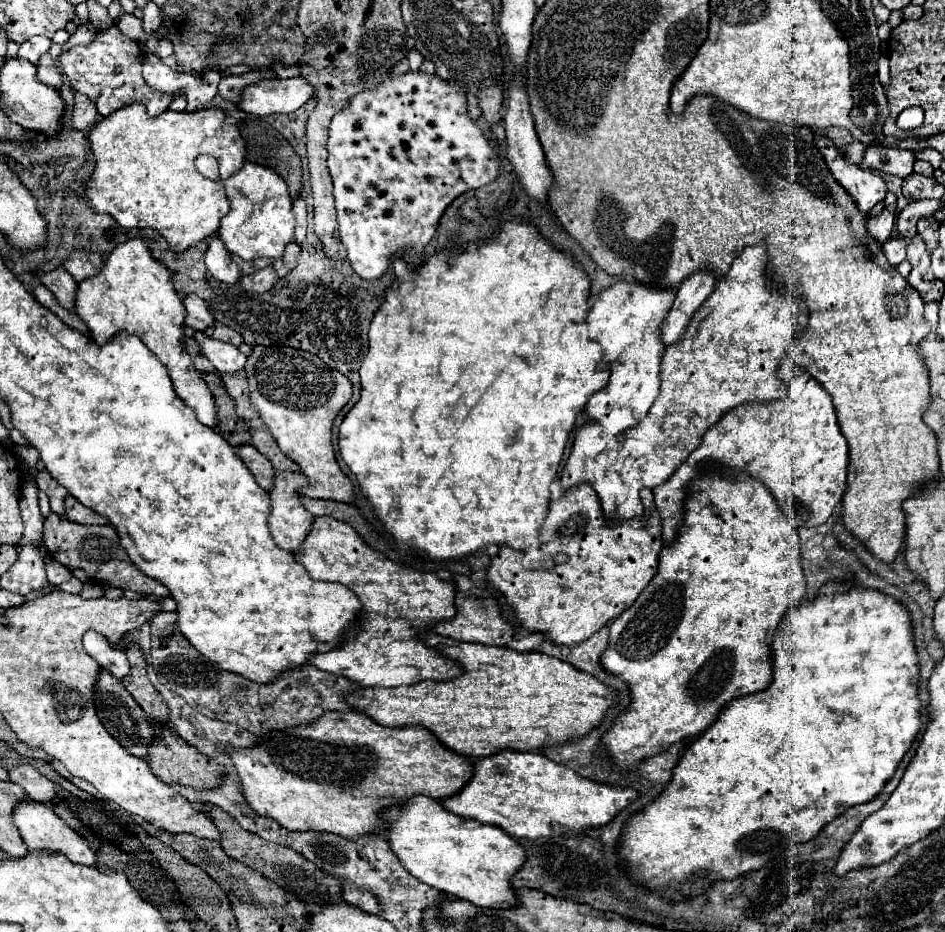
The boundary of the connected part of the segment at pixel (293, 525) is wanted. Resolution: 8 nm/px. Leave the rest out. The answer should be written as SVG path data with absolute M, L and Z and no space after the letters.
M276 472L274 490L270 492L270 534L278 542L278 546L288 552L302 550L302 544L314 524L314 516L300 502L298 488L304 486L308 486L304 474Z

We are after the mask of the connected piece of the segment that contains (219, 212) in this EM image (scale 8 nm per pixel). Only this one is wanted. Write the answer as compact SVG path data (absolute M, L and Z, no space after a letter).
M130 104L118 112L112 112L110 116L106 116L102 122L98 122L90 134L90 144L92 144L92 152L94 152L94 158L96 158L96 170L94 170L94 178L90 180L90 186L86 186L86 200L90 202L90 206L96 210L96 212L104 212L104 214L110 214L122 228L152 228L156 230L162 238L166 238L166 242L170 244L170 250L174 252L183 252L194 242L200 242L204 240L206 236L214 234L220 226L220 220L228 214L230 210L230 202L228 202L228 196L226 196L226 190L220 182L216 180L210 180L210 178L204 178L196 166L194 166L194 160L196 156L200 154L210 154L218 160L220 164L220 178L228 178L232 176L234 172L238 172L238 168L244 166L244 158L246 158L246 144L244 144L244 138L240 136L240 130L232 124L226 122L226 116L224 116L224 110L220 108L204 108L204 110L198 110L198 112L172 112L172 110L166 110L164 114L160 116L148 116L146 108L142 104Z

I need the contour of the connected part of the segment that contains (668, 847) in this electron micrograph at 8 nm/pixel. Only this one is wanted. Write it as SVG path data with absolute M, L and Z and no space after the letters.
M828 580L812 600L802 600L798 606L786 613L786 620L772 642L774 650L774 678L772 684L756 694L740 696L728 702L722 708L722 714L714 724L710 724L702 736L686 748L684 756L680 758L678 766L674 768L674 776L666 790L648 804L642 812L638 812L622 830L618 856L626 866L630 866L632 878L642 878L642 882L650 882L654 890L666 892L670 898L688 896L688 894L704 894L710 888L714 878L738 878L738 874L746 874L750 870L762 868L772 856L768 850L768 838L772 832L786 834L792 842L806 842L814 838L824 822L832 822L834 816L842 814L850 806L864 804L874 798L886 780L894 774L900 760L912 746L918 730L920 730L920 708L922 702L918 698L918 678L920 678L920 664L914 646L912 634L912 618L910 612L892 596L882 594L878 590L866 586L852 586L846 588L836 580Z

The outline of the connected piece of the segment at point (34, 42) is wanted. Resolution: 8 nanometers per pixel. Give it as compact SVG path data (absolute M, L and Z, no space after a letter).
M34 36L34 38L26 40L26 44L22 44L22 46L18 48L18 58L28 60L30 64L36 66L38 60L40 60L40 56L42 56L44 52L48 52L50 46L52 46L52 40L50 40L50 38L46 38L46 36Z

